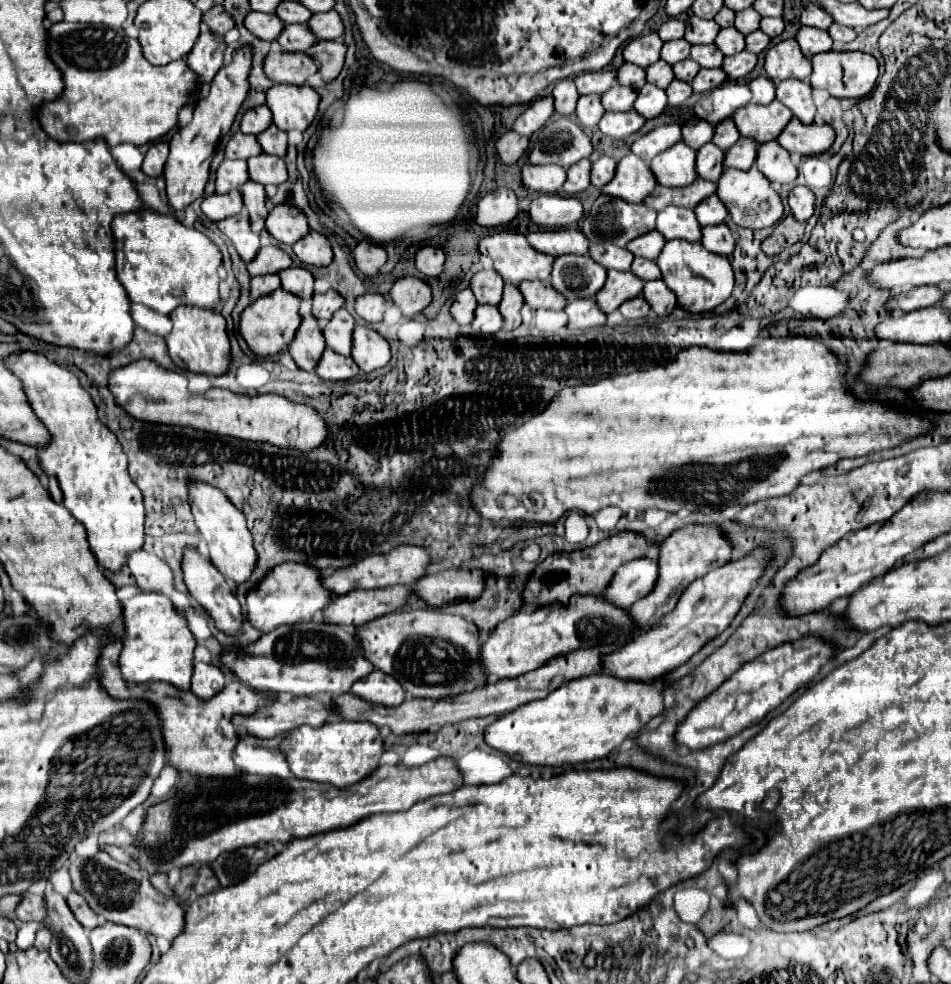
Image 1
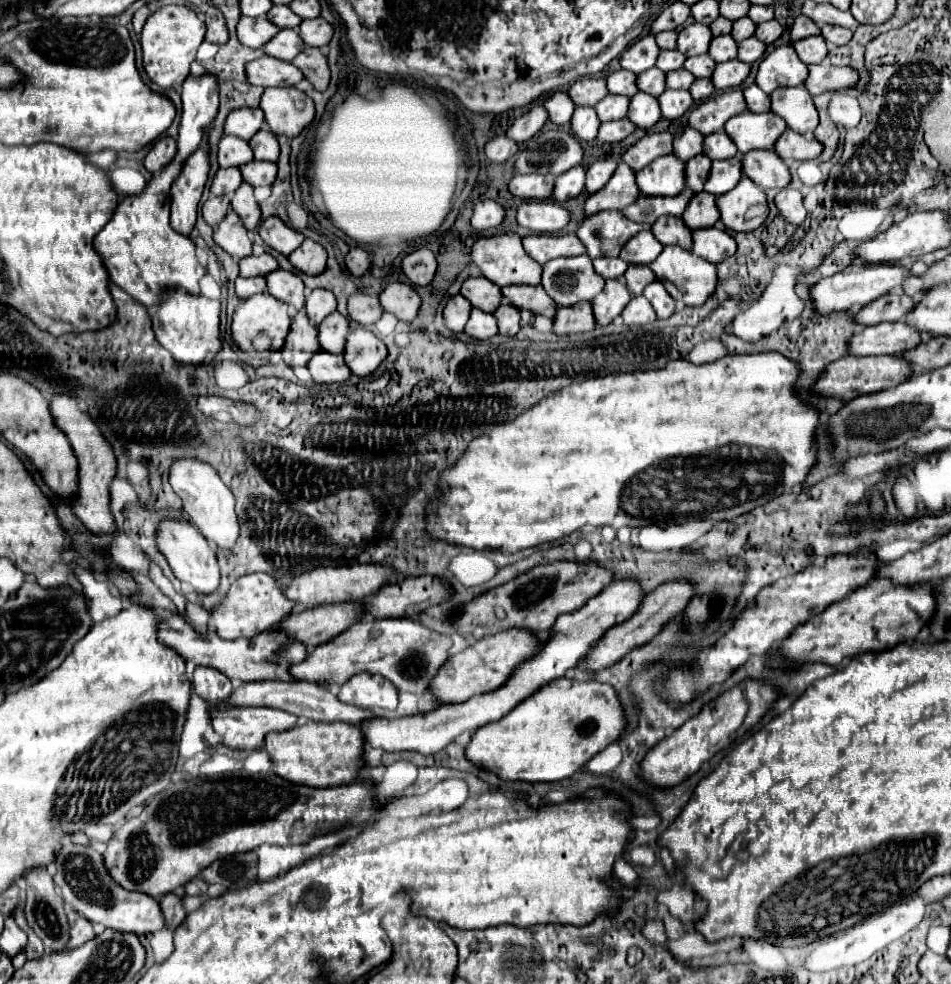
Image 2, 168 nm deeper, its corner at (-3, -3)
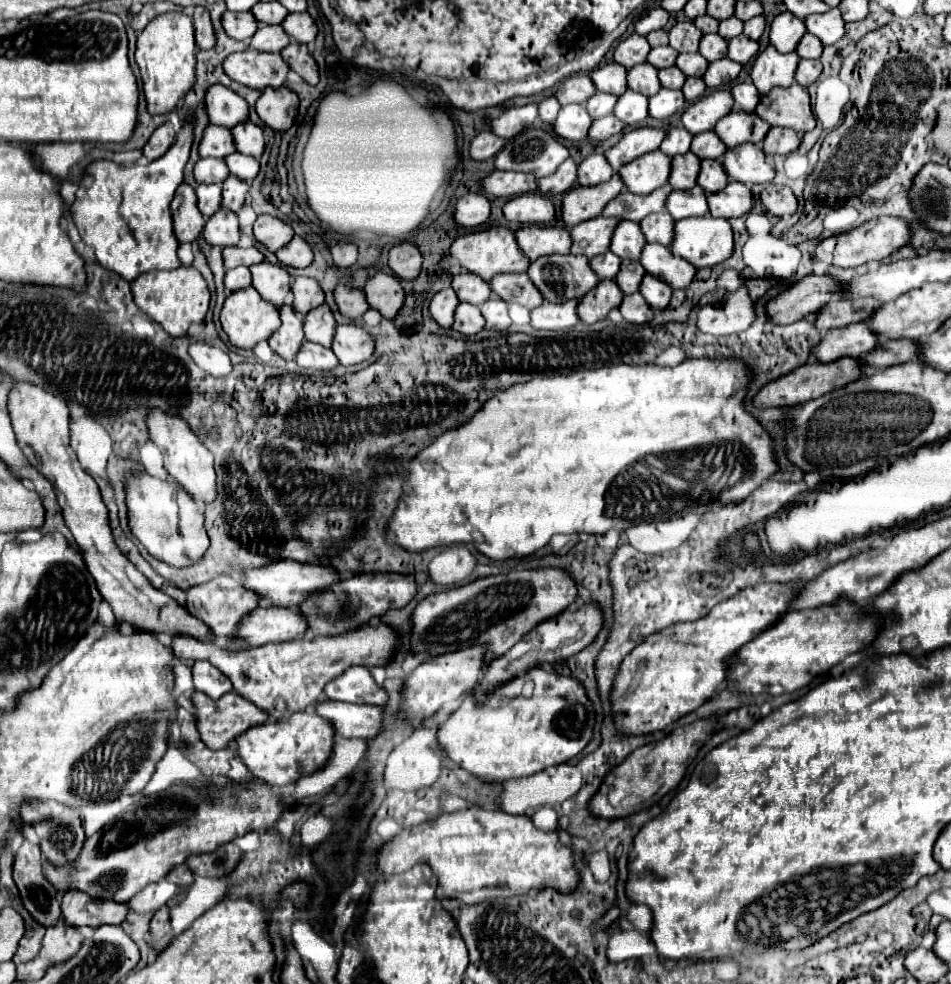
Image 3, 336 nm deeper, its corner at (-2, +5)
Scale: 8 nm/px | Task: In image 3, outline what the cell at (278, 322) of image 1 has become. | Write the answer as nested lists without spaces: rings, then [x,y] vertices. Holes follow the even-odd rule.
[[[250,286],[226,296],[220,312],[220,324],[230,344],[234,344],[236,348],[254,348],[254,344],[258,344],[260,340],[268,340],[274,334],[274,328],[278,328],[278,308],[262,300],[262,296]]]

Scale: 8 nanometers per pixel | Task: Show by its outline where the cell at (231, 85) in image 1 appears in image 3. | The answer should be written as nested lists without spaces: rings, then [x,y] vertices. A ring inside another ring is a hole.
[[[182,184],[176,190],[176,196],[172,200],[172,216],[174,216],[174,234],[178,242],[194,242],[204,228],[204,216],[198,210],[192,186]]]

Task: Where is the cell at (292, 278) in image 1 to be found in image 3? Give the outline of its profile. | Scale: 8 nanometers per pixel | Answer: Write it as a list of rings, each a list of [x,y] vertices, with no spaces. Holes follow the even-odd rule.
[[[262,262],[250,266],[252,272],[252,288],[262,294],[264,300],[272,302],[274,306],[282,306],[284,298],[290,294],[290,276],[286,268]]]

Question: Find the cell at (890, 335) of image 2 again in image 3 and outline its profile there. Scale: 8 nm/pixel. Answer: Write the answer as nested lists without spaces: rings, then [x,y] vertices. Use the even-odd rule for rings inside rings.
[[[862,322],[850,324],[846,328],[828,330],[822,340],[814,346],[814,356],[820,362],[832,362],[838,358],[858,358],[874,350],[878,344],[878,336],[870,332],[870,328]]]

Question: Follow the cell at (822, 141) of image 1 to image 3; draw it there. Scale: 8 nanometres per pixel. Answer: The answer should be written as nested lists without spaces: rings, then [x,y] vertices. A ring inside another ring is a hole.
[[[770,128],[762,142],[762,150],[766,154],[790,154],[800,146],[798,134],[790,128]]]

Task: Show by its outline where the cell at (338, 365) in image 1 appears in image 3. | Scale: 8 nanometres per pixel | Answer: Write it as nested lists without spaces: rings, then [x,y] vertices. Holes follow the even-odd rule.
[[[304,342],[296,354],[296,364],[302,368],[318,368],[332,370],[338,366],[338,358],[330,348],[322,348],[314,342]]]

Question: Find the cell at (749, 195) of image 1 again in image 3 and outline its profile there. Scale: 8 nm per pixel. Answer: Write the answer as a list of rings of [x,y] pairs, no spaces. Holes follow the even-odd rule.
[[[728,182],[726,188],[708,194],[708,208],[714,218],[740,218],[752,208],[750,188],[738,182]]]

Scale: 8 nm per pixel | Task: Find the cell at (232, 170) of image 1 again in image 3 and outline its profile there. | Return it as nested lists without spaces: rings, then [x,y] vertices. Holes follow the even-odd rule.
[[[200,158],[194,166],[194,178],[202,184],[220,184],[228,174],[222,158]]]

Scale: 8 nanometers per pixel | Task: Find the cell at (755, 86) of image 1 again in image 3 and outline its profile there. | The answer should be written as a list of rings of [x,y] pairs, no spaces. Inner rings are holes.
[[[742,82],[742,84],[736,84],[732,86],[730,94],[734,96],[734,102],[738,108],[742,108],[744,112],[754,112],[758,100],[760,100],[760,94],[758,90],[754,88],[752,82]]]

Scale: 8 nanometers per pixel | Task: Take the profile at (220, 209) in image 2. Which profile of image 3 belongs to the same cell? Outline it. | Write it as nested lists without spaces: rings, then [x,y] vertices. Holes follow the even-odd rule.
[[[198,184],[196,186],[196,196],[198,196],[198,208],[200,212],[208,218],[212,216],[218,208],[220,208],[220,202],[222,202],[222,196],[220,196],[220,184]]]

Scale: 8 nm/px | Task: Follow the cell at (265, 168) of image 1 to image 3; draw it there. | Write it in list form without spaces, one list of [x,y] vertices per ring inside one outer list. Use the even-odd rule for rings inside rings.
[[[234,152],[234,154],[226,156],[224,162],[226,162],[230,174],[238,176],[238,178],[244,180],[244,182],[254,180],[254,176],[256,176],[258,170],[260,170],[260,164],[258,164],[256,158],[246,156],[246,154],[240,154],[240,152]]]

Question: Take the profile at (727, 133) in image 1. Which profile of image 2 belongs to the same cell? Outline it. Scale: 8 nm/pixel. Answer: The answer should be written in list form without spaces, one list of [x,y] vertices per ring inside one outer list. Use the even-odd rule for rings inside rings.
[[[715,132],[711,136],[705,138],[703,142],[703,152],[713,158],[713,160],[719,160],[719,158],[731,158],[735,156],[739,150],[735,148],[735,144],[731,144],[731,138],[727,138],[725,132]]]

